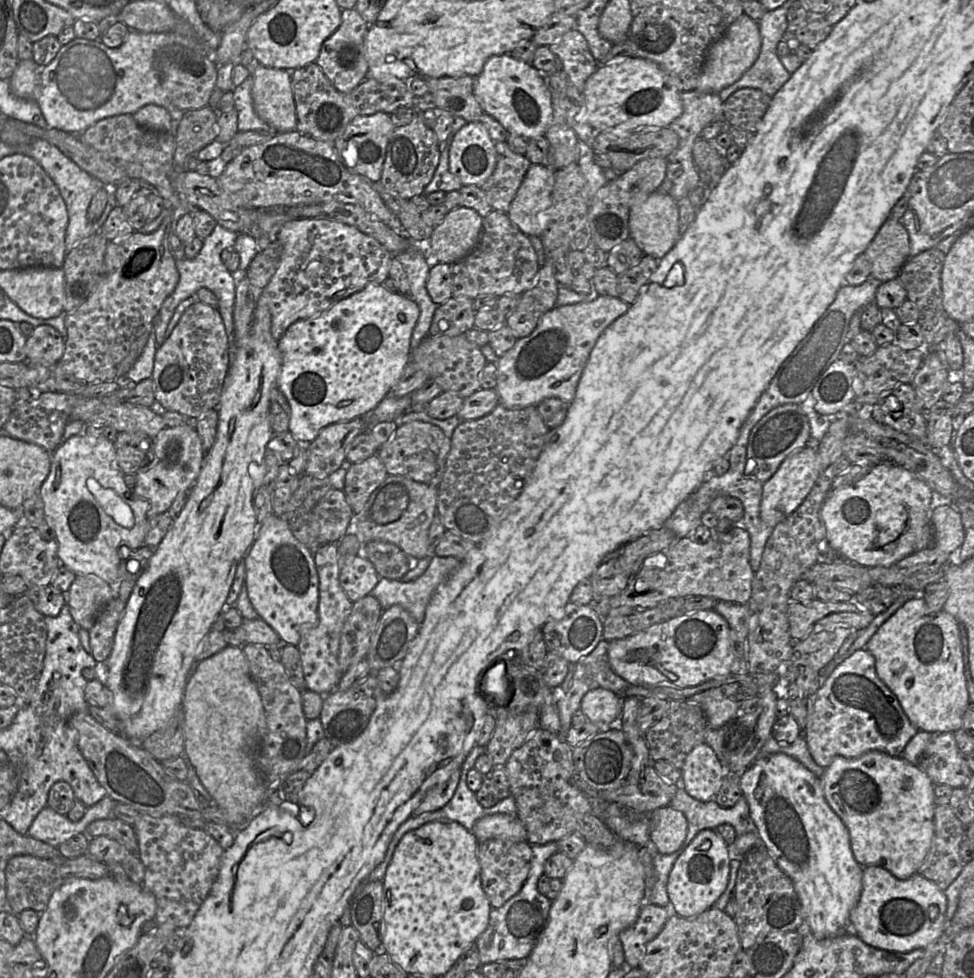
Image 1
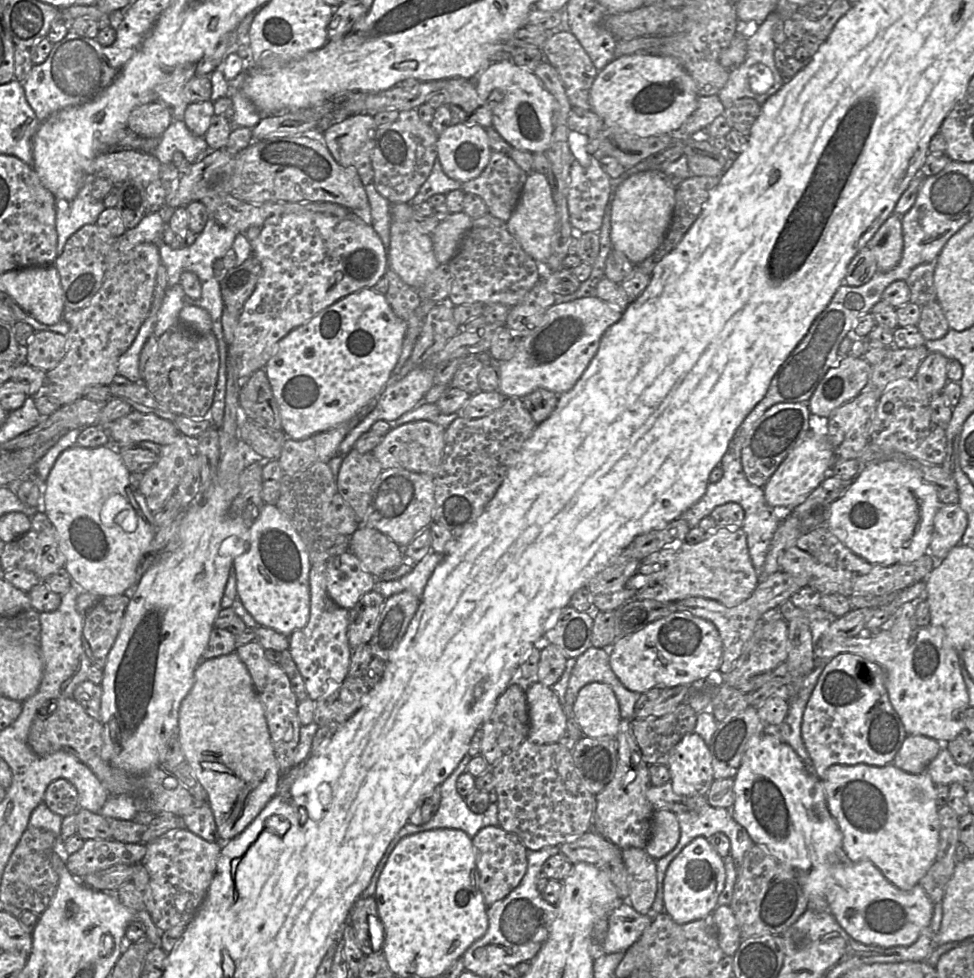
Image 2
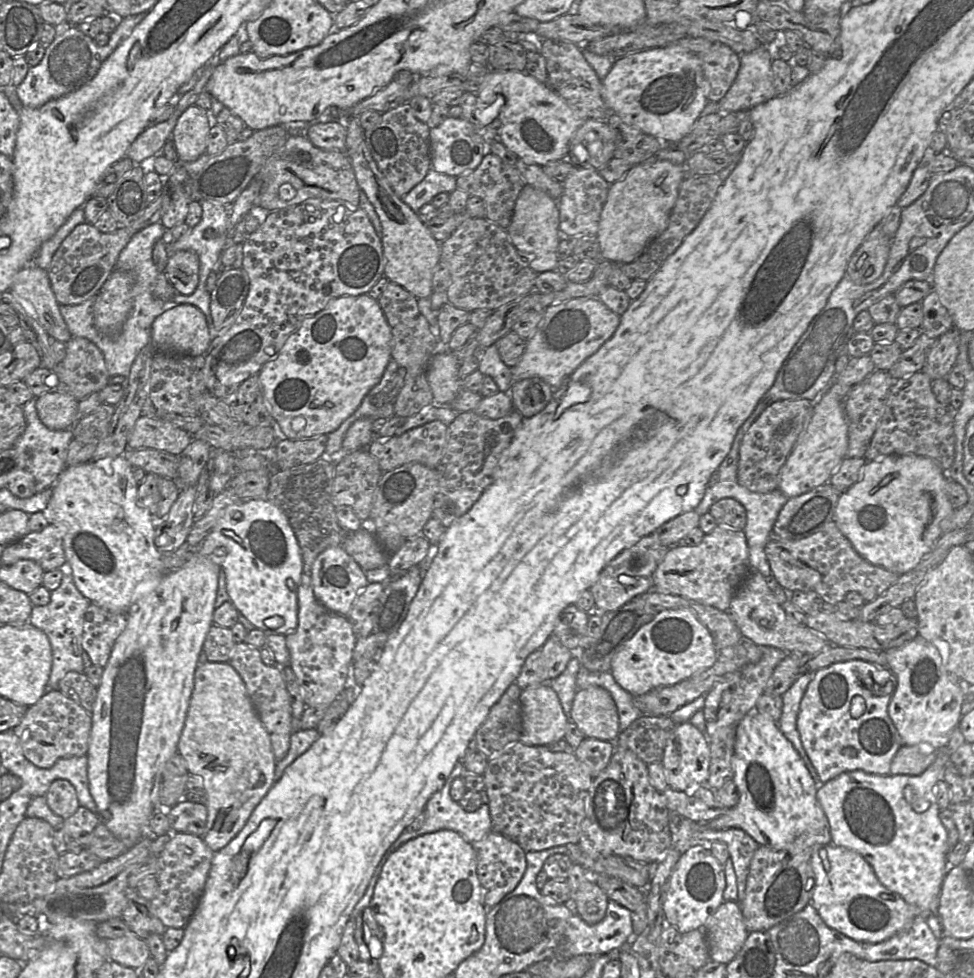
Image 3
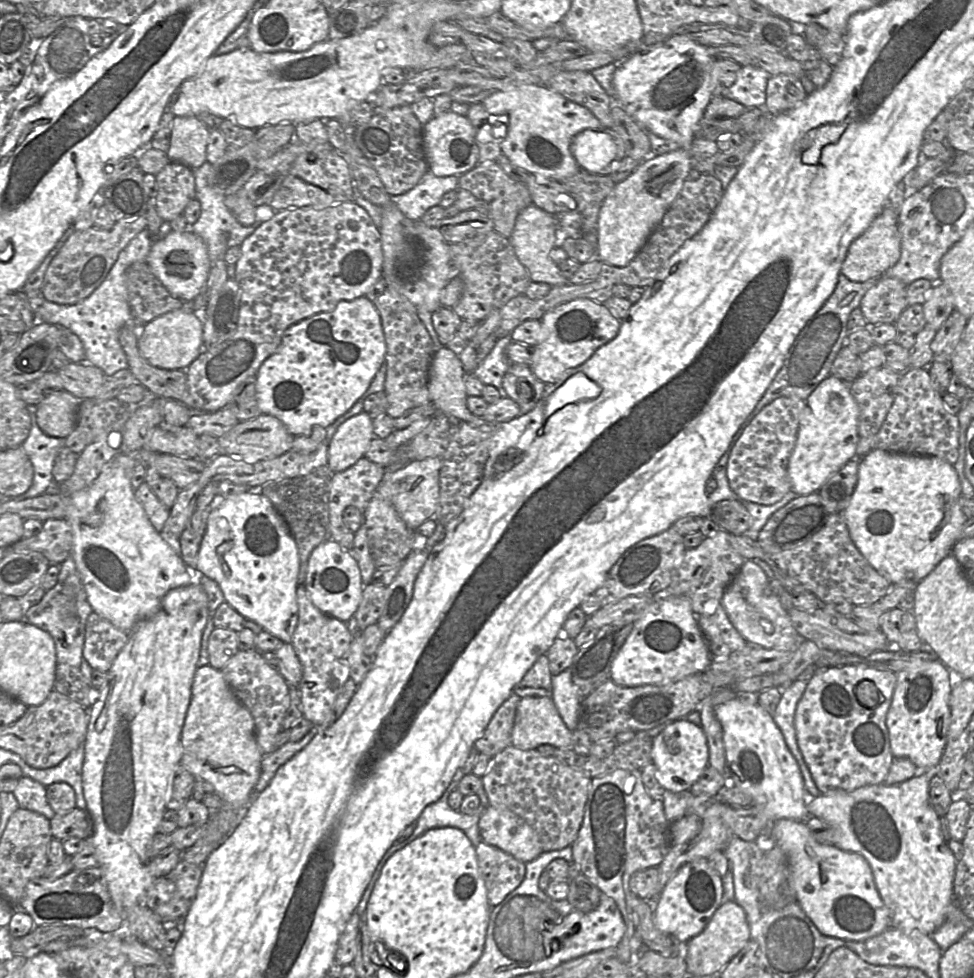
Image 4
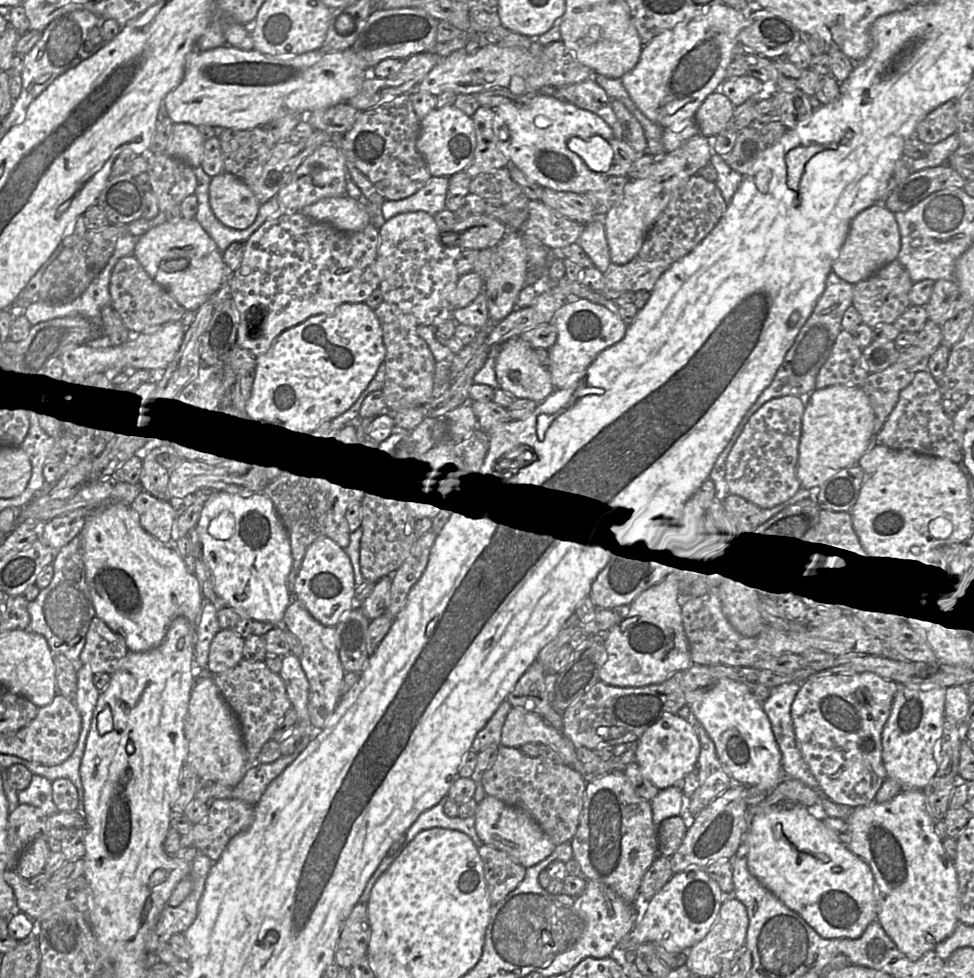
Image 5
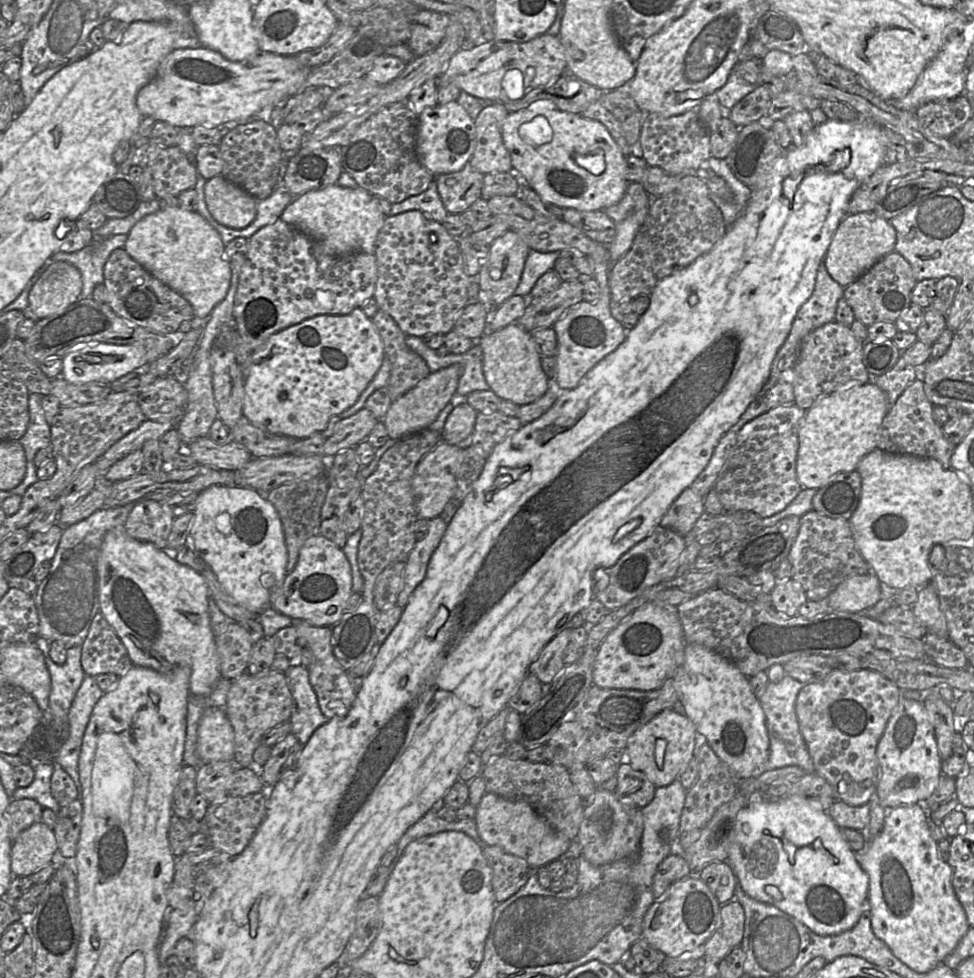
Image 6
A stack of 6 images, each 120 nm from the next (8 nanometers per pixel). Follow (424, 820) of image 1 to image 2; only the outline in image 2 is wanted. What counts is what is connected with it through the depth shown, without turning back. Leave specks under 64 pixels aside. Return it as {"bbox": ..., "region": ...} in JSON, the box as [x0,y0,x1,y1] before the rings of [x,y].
{"bbox":[359,754,499,899],"region":[[[467,754],[465,757],[461,760],[457,768],[454,770],[454,772],[441,784],[439,790],[441,794],[441,801],[439,808],[435,815],[432,817],[432,819],[427,822],[426,824],[416,826],[408,822],[404,827],[400,829],[400,831],[396,834],[396,836],[393,838],[393,840],[389,843],[388,847],[385,850],[385,853],[383,854],[381,860],[379,861],[376,870],[372,876],[372,879],[370,881],[370,884],[366,887],[366,889],[359,895],[359,899],[366,899],[368,897],[374,896],[376,891],[376,886],[378,879],[380,877],[381,872],[383,871],[390,854],[396,847],[396,845],[406,836],[413,835],[419,832],[423,831],[429,831],[433,829],[457,829],[464,831],[469,837],[473,838],[481,829],[489,826],[497,827],[499,826],[499,820],[498,820],[498,807],[497,803],[490,803],[487,810],[482,814],[475,814],[473,813],[468,806],[465,803],[465,799],[461,797],[457,791],[456,783],[457,779],[460,775],[467,772],[467,766],[469,764],[469,761],[472,759],[472,757],[468,756]]]}

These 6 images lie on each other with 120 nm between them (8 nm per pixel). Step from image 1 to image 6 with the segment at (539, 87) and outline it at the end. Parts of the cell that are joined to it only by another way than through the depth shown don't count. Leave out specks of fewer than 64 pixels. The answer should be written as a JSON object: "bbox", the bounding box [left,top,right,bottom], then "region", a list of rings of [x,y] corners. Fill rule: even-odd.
{"bbox":[502,100,629,211],"region":[[[536,100],[526,108],[509,112],[502,126],[502,140],[509,151],[512,167],[526,178],[527,184],[543,199],[558,207],[580,211],[603,210],[618,203],[624,196],[629,182],[625,176],[625,155],[608,129],[597,120],[562,111],[550,100]],[[593,151],[604,152],[605,168],[597,175],[580,167],[574,161],[574,155],[587,155]]]}

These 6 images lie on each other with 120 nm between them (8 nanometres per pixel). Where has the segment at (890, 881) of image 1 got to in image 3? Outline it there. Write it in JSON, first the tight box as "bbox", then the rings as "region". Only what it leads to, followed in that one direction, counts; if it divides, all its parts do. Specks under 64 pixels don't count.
{"bbox":[810,845,917,943],"region":[[[815,845],[811,855],[814,888],[810,904],[831,929],[859,943],[879,943],[908,928],[917,916],[917,909],[899,895],[890,892],[877,879],[864,857],[844,847]]]}

